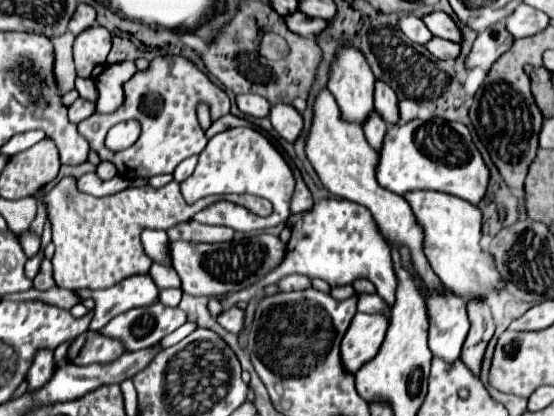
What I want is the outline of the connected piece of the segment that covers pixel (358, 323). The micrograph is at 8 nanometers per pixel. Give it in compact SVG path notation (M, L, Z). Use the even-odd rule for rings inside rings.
M356 313L344 339L342 339L342 363L346 371L356 373L360 365L372 359L386 335L388 317L386 313Z

